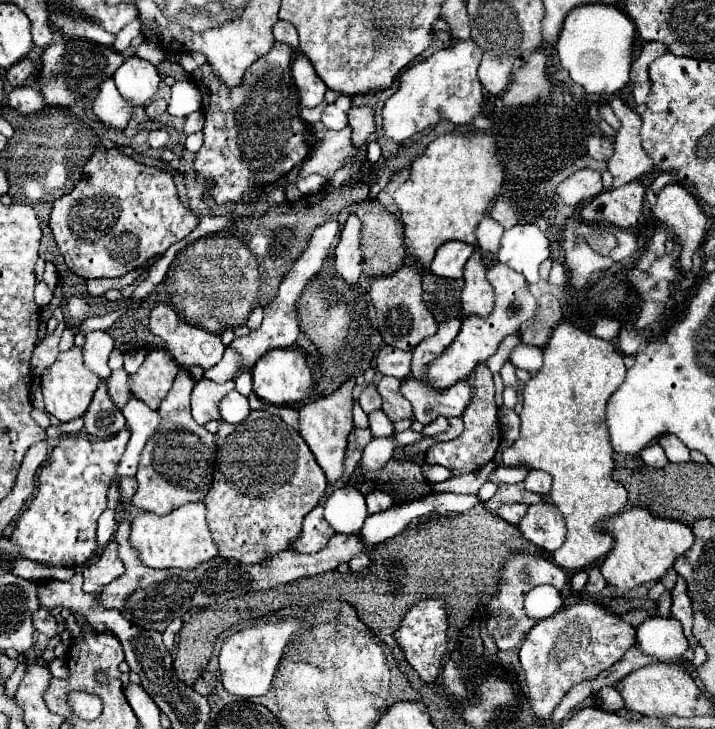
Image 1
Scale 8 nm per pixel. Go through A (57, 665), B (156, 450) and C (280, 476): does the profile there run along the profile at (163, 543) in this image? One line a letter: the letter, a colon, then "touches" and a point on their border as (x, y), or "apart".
A: apart
B: touches (169, 511)
C: touches (209, 529)

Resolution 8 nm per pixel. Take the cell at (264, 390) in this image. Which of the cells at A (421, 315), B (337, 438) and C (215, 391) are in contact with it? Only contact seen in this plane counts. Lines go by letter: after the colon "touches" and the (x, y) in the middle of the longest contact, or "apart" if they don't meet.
A: apart
B: touches (301, 402)
C: apart

